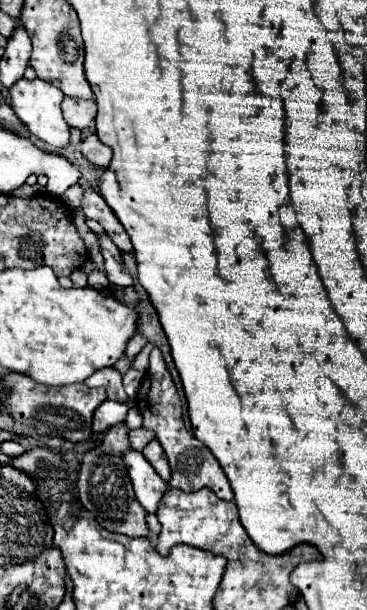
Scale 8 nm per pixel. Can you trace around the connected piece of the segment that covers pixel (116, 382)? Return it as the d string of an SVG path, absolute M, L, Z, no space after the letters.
M106 367L106 369L98 369L96 373L92 373L86 381L84 381L88 387L104 387L106 393L108 393L108 399L114 399L114 401L130 401L134 403L126 391L124 391L124 385L122 385L122 375L116 367Z

